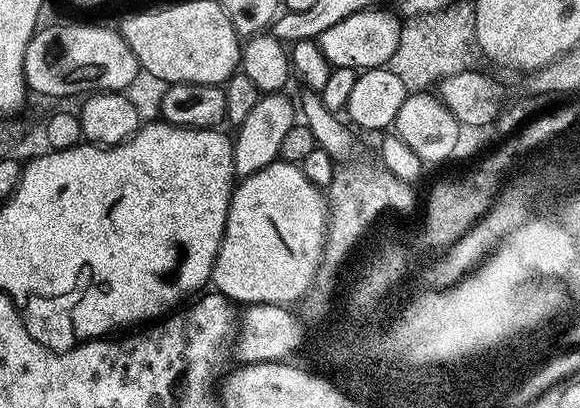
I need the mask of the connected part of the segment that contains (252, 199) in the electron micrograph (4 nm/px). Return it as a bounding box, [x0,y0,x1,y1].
[211,161,328,305]

